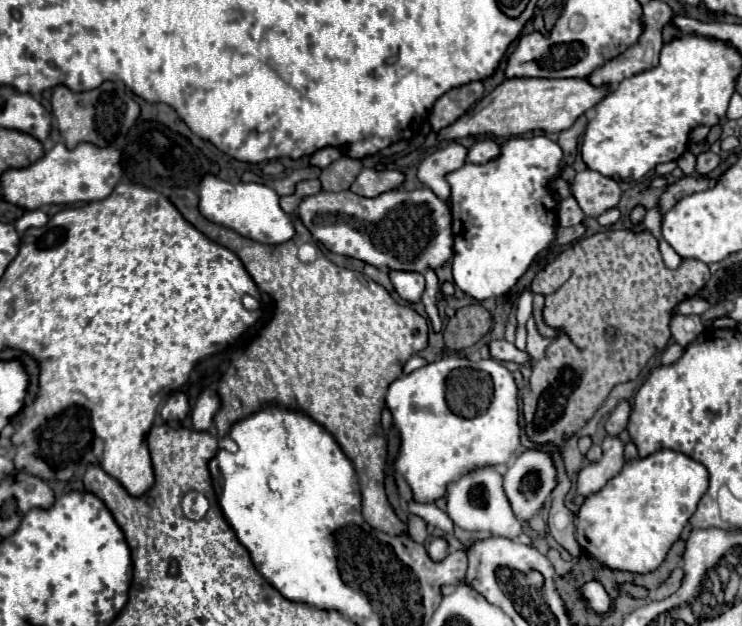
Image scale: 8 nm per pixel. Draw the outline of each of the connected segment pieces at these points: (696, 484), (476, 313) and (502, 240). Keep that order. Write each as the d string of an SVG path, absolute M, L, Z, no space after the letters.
M671 449L655 451L645 459L627 461L623 471L617 477L613 477L605 485L605 489L583 501L577 513L579 519L577 519L575 539L585 553L596 558L607 569L651 573L663 563L667 551L679 539L699 499L707 491L707 485L709 485L707 469L699 461Z
M467 305L459 309L447 323L443 341L449 349L461 351L481 341L491 329L491 313L481 305Z
M547 135L531 139L509 137L501 143L501 151L495 159L483 165L465 163L461 169L451 171L445 179L451 187L451 215L453 215L453 281L455 285L477 301L489 297L501 297L525 275L539 253L547 251L555 243L559 201L553 191L553 181L563 173L563 151Z

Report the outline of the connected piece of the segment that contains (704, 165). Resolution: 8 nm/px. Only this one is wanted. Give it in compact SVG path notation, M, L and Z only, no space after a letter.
M705 151L697 157L697 173L699 175L709 175L717 165L719 165L719 155L715 155L713 151Z

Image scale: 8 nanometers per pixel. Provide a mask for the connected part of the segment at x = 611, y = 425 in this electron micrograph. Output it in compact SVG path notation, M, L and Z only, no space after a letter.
M621 401L609 415L607 423L605 423L605 431L609 437L617 437L625 427L627 427L627 421L629 421L629 413L631 413L631 405L629 401Z

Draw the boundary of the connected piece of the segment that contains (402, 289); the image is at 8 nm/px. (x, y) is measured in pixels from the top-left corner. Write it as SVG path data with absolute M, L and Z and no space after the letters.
M389 269L387 273L389 273L391 283L393 283L395 291L399 293L399 297L403 297L403 299L409 301L409 303L421 301L421 295L423 295L423 289L425 289L423 273L395 271L395 269Z

